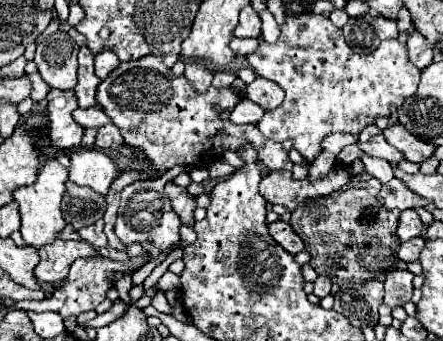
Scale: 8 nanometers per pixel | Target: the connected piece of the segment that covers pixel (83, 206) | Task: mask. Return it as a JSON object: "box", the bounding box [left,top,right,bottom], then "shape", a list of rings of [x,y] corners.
{"box":[63,181,105,229],"shape":[[[67,181],[67,191],[63,195],[63,219],[75,229],[95,223],[105,213],[105,199],[93,189],[79,187]]]}

